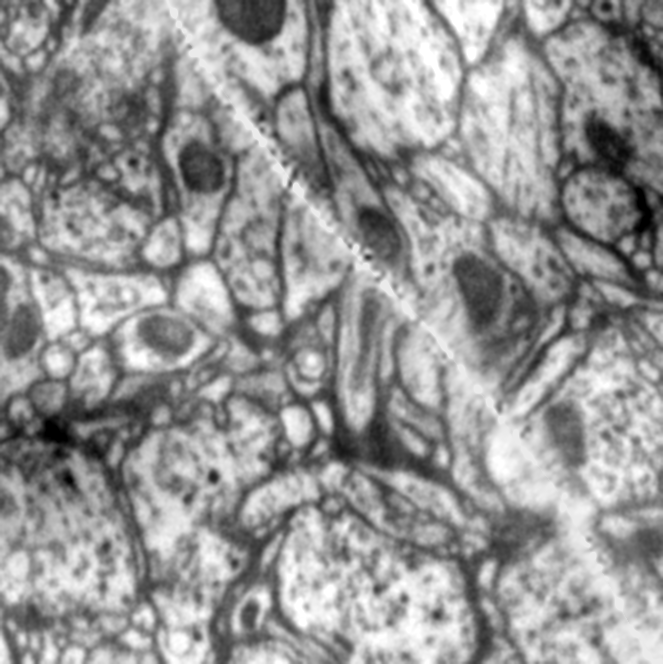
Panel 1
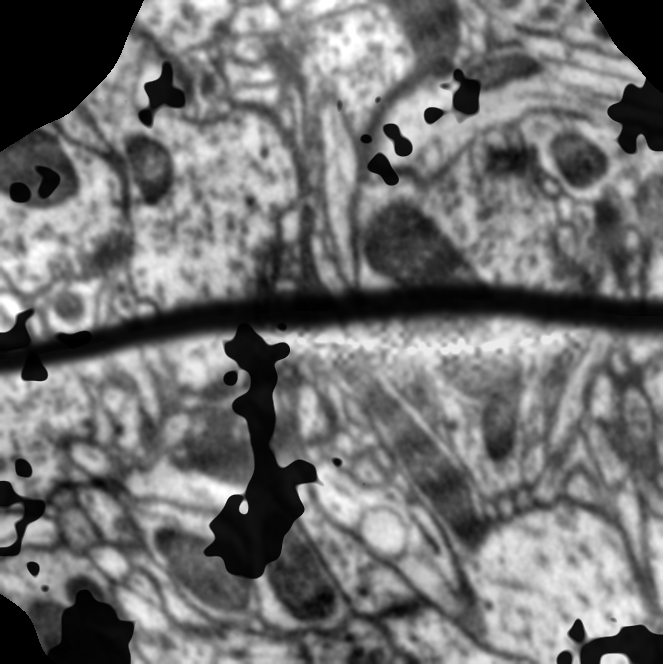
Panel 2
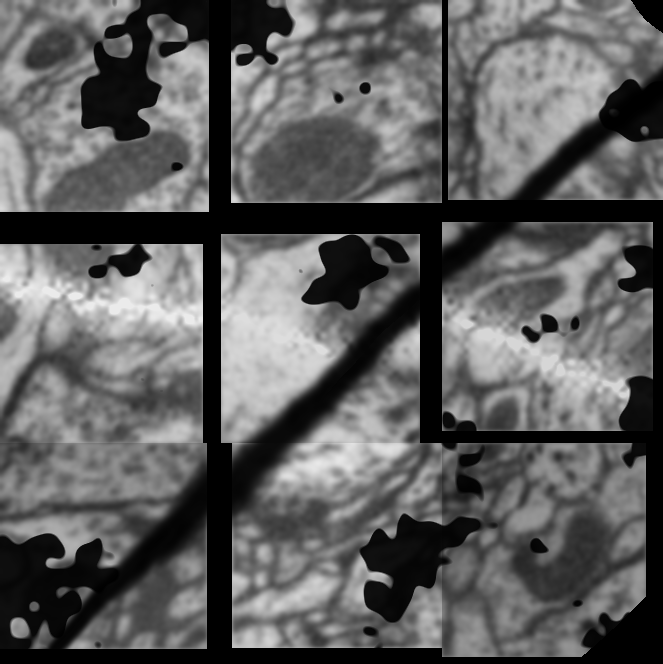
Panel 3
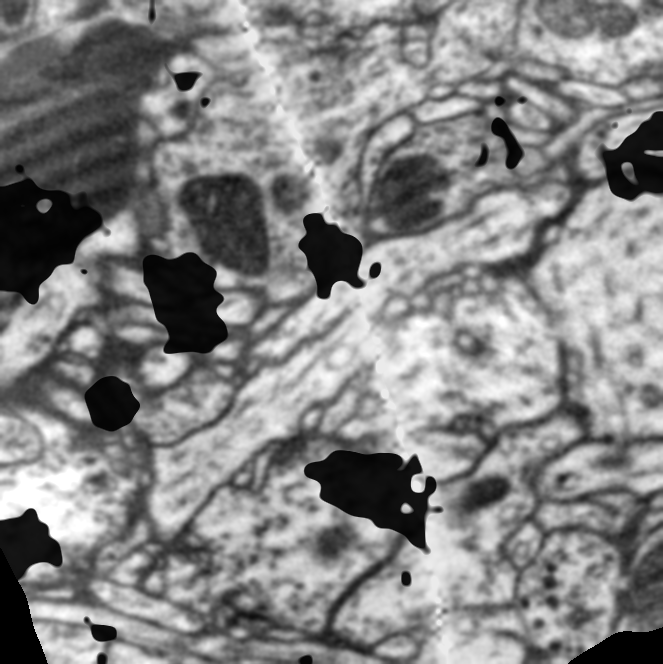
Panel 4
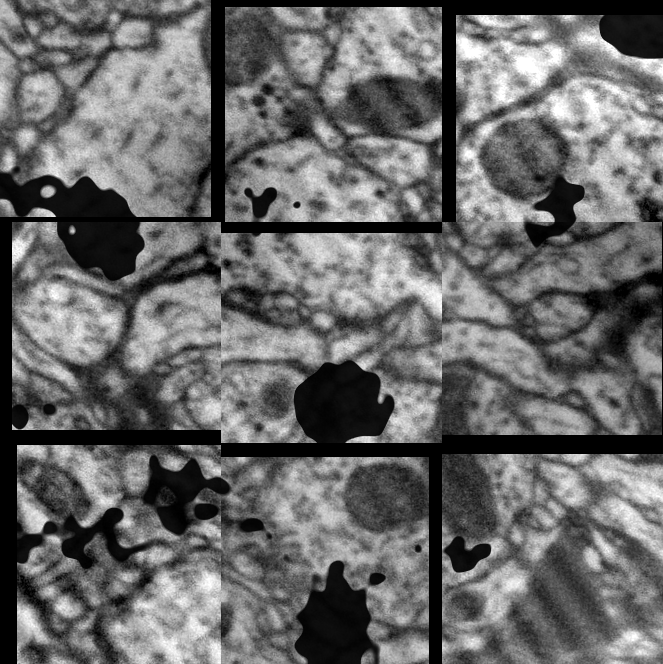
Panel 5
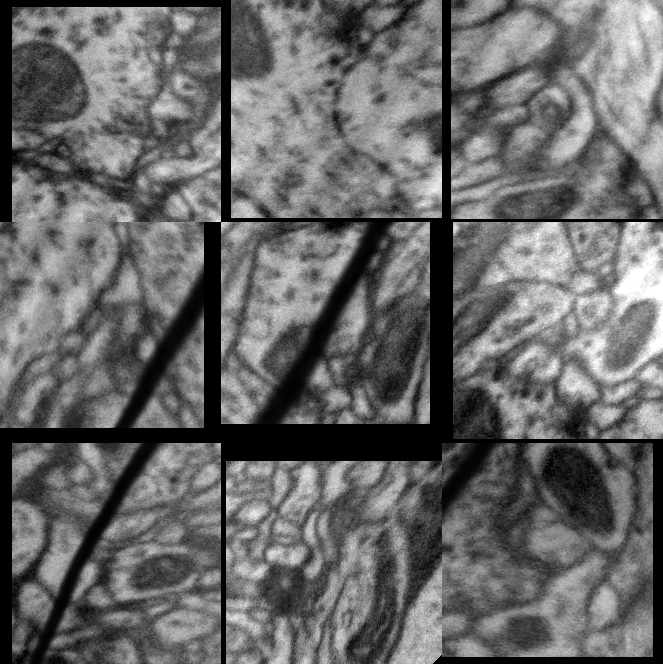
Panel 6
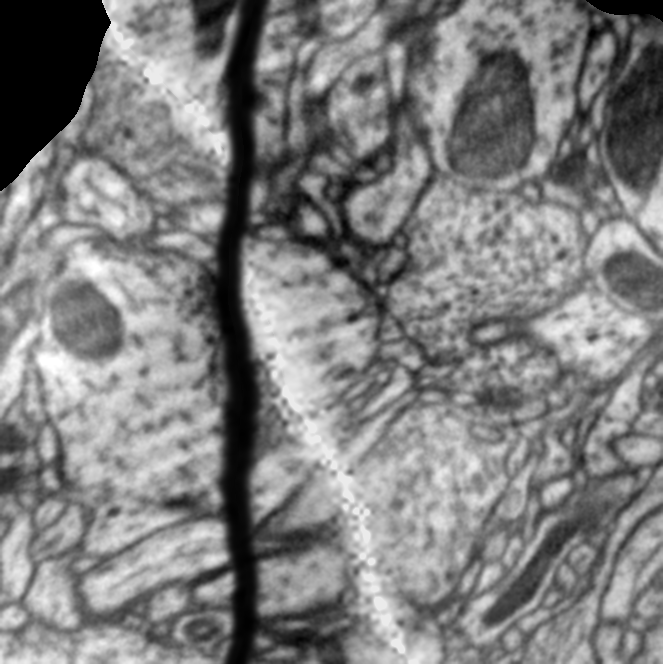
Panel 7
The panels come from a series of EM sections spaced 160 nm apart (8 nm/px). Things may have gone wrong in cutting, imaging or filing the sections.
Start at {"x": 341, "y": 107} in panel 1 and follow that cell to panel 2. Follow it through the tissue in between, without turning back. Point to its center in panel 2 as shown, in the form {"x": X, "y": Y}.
{"x": 567, "y": 600}

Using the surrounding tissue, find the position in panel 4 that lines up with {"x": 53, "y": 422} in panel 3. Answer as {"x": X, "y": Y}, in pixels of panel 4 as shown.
{"x": 130, "y": 316}

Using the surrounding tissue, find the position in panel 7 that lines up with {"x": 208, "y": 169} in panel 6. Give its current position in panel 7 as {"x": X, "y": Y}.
{"x": 415, "y": 181}

